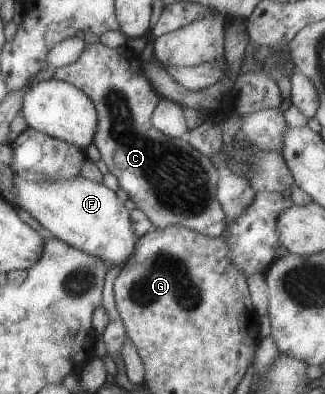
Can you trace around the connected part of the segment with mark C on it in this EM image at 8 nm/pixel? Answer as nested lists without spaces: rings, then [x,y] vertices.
[[[99,42],[90,45],[86,43],[74,63],[54,69],[52,79],[74,85],[90,99],[97,114],[92,144],[100,152],[100,158],[106,164],[108,172],[116,177],[119,187],[128,194],[134,207],[148,218],[154,228],[166,229],[170,225],[178,225],[206,237],[218,237],[223,234],[224,221],[227,219],[216,198],[219,171],[216,171],[206,155],[193,149],[185,137],[170,139],[150,125],[150,115],[160,97],[142,75],[141,63],[139,55],[127,46],[114,49]]]

